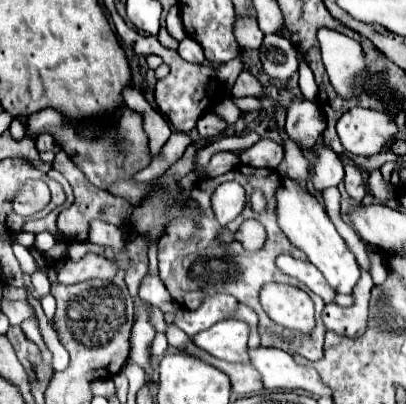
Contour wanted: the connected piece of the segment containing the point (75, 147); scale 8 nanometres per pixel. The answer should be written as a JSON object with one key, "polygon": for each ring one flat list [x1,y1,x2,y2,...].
{"polygon":[[119,106,113,116,95,116,71,120,59,110,45,108,29,116,27,120,29,134,37,136,41,132,51,132,69,158,85,172,89,182,99,188,107,188,111,182,125,178,129,180,135,172,143,170,151,162,149,138,143,130,143,116,127,106]]}

